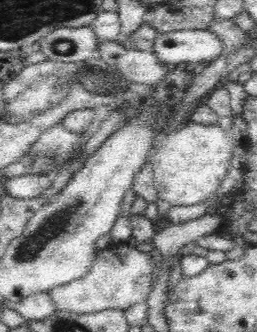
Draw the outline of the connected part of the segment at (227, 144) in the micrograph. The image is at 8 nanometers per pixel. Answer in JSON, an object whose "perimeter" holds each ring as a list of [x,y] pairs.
{"perimeter":[[[187,120],[173,135],[163,137],[161,145],[156,145],[155,148],[155,153],[148,160],[152,168],[154,186],[159,198],[175,206],[195,205],[217,198],[219,185],[223,183],[231,167],[236,146],[228,130],[219,124],[205,125]]]}

